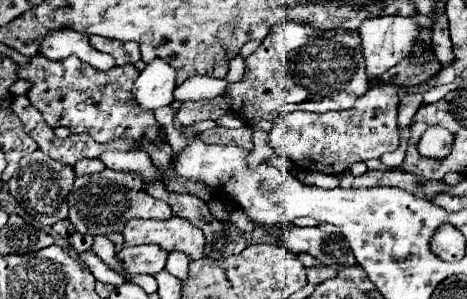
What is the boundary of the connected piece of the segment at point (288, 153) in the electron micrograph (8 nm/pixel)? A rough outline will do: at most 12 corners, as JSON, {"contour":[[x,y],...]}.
{"contour":[[370,86],[340,112],[276,118],[270,144],[342,174],[398,148],[404,86]]}

